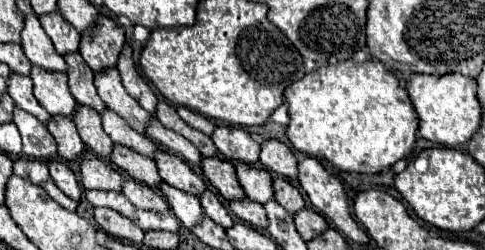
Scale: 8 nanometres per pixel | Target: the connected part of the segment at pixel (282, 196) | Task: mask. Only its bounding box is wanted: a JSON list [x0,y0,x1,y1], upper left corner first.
[274,174,304,214]

